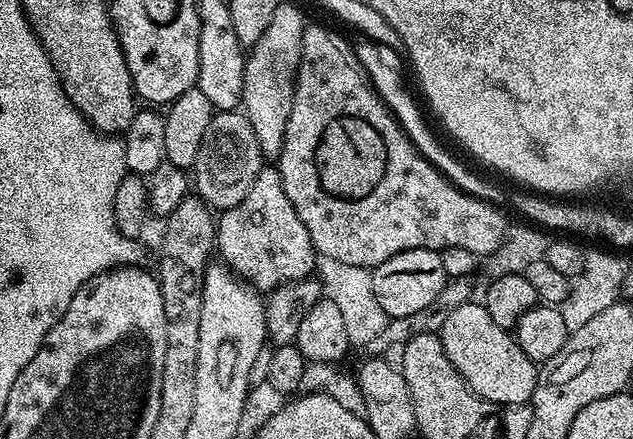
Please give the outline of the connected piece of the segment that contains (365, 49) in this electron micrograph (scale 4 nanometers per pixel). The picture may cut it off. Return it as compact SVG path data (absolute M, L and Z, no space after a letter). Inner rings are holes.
M363 39L360 40L355 47L357 58L361 63L361 68L368 77L370 84L378 93L378 97L388 106L390 112L398 120L398 124L405 134L409 137L418 153L429 162L430 165L436 166L441 173L443 173L457 188L463 190L465 193L471 194L481 200L490 203L495 203L500 200L500 195L493 191L487 184L484 176L478 177L469 171L461 162L457 161L442 145L442 143L435 137L430 127L427 125L418 105L413 101L405 85L399 75L401 63L400 54L396 51L390 50L387 46L380 45L374 41Z

